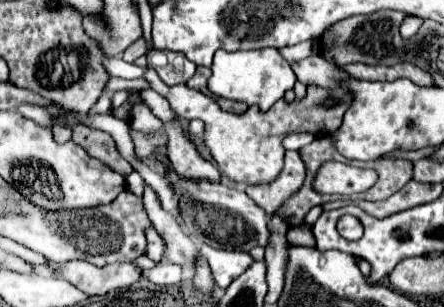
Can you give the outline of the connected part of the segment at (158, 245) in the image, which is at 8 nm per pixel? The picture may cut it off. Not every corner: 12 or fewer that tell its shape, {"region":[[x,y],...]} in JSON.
{"region":[[147,230],[147,256],[161,262],[165,256],[163,238]]}

